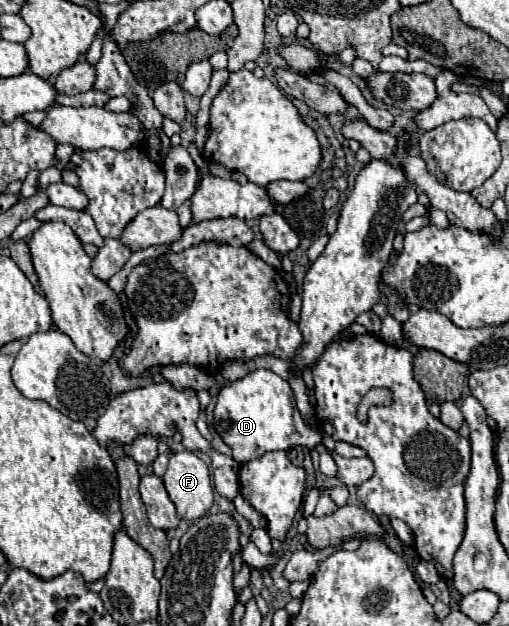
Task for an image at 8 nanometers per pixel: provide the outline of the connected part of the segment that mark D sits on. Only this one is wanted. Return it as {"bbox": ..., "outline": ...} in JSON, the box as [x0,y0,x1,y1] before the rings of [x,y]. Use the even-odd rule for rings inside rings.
{"bbox":[214,369,322,463],"outline":[[[254,369],[218,391],[214,407],[214,429],[232,449],[232,457],[238,463],[248,463],[268,451],[288,449],[292,445],[308,449],[322,445],[322,435],[314,429],[308,429],[300,417],[288,381],[270,369]]]}

